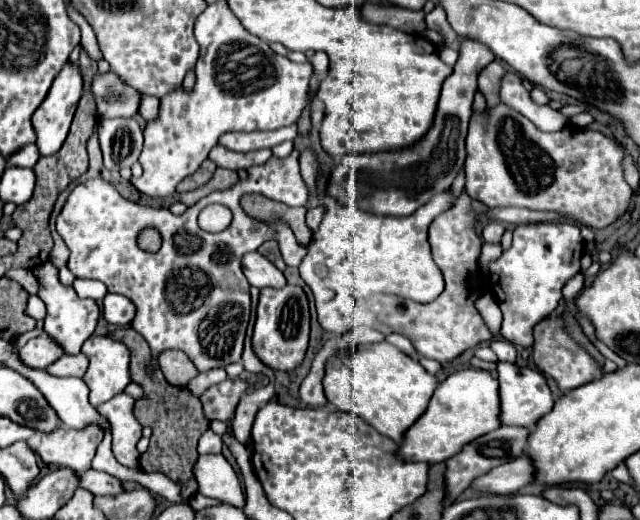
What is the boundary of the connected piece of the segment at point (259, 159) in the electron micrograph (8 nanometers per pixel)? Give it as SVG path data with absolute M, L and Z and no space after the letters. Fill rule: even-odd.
M216 145L210 151L210 159L218 167L226 167L226 169L232 169L232 171L256 167L260 163L266 163L270 157L272 157L270 149L260 149L260 151L250 151L250 153L236 153L236 151L224 149L222 145Z

